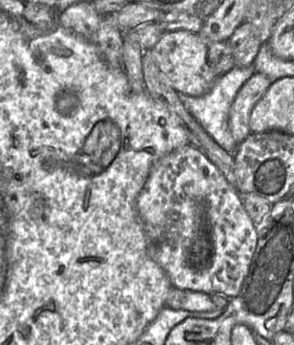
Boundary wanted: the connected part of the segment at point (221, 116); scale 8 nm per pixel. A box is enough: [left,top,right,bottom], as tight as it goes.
[179,64,255,153]

